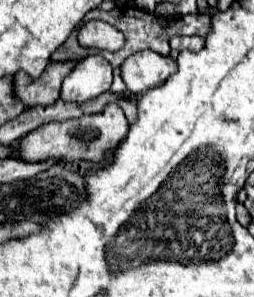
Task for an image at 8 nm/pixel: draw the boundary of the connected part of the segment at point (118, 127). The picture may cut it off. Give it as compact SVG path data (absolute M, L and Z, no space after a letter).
M109 104L99 114L71 118L65 122L49 122L41 128L29 132L29 136L23 136L17 146L17 158L25 162L41 162L41 160L57 160L61 164L71 164L77 160L85 162L101 162L107 152L113 152L121 140L127 136L127 118L119 104Z

